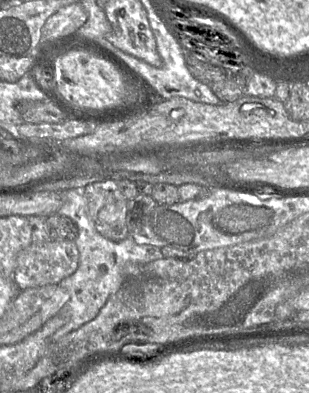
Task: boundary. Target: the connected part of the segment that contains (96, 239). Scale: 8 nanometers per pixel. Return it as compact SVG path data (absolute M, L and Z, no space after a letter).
M69 189L62 191L62 206L59 208L58 212L61 215L71 218L77 226L78 233L75 242L79 250L79 265L72 275L58 283L70 293L70 300L67 303L69 321L54 333L53 342L77 330L98 315L109 297L115 293L126 280L126 278L124 278L125 264L135 263L145 265L161 258L174 258L188 261L193 259L196 255L190 254L186 250L168 246L158 248L154 245L139 245L132 237L127 237L121 241L112 241L105 238L95 228L88 213L86 200L80 190Z

